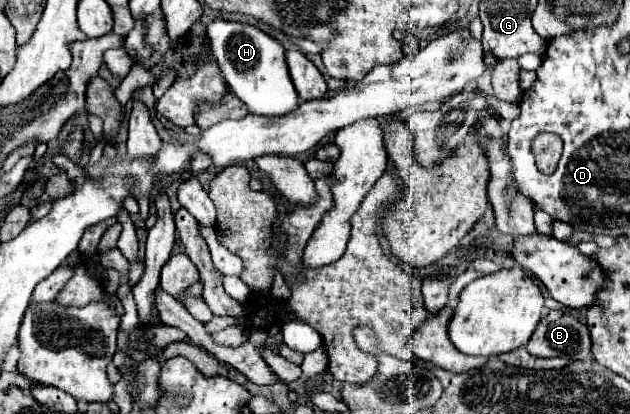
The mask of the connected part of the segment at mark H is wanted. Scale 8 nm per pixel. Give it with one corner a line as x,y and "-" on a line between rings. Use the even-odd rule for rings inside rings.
213,20
207,26
207,40
231,92
247,106
249,114
275,118
287,116
299,108
299,98
285,64
285,50
277,40
255,26
225,20

